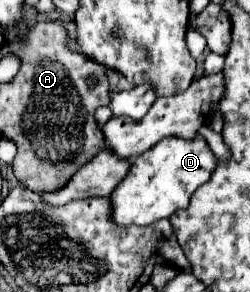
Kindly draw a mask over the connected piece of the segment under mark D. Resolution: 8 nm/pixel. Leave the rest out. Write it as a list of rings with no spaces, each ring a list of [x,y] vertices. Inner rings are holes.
[[[196,136],[194,140],[160,140],[156,148],[150,148],[130,162],[128,174],[110,194],[110,220],[116,226],[150,226],[168,218],[172,212],[188,206],[194,190],[210,180],[214,168],[216,156],[202,136]]]

